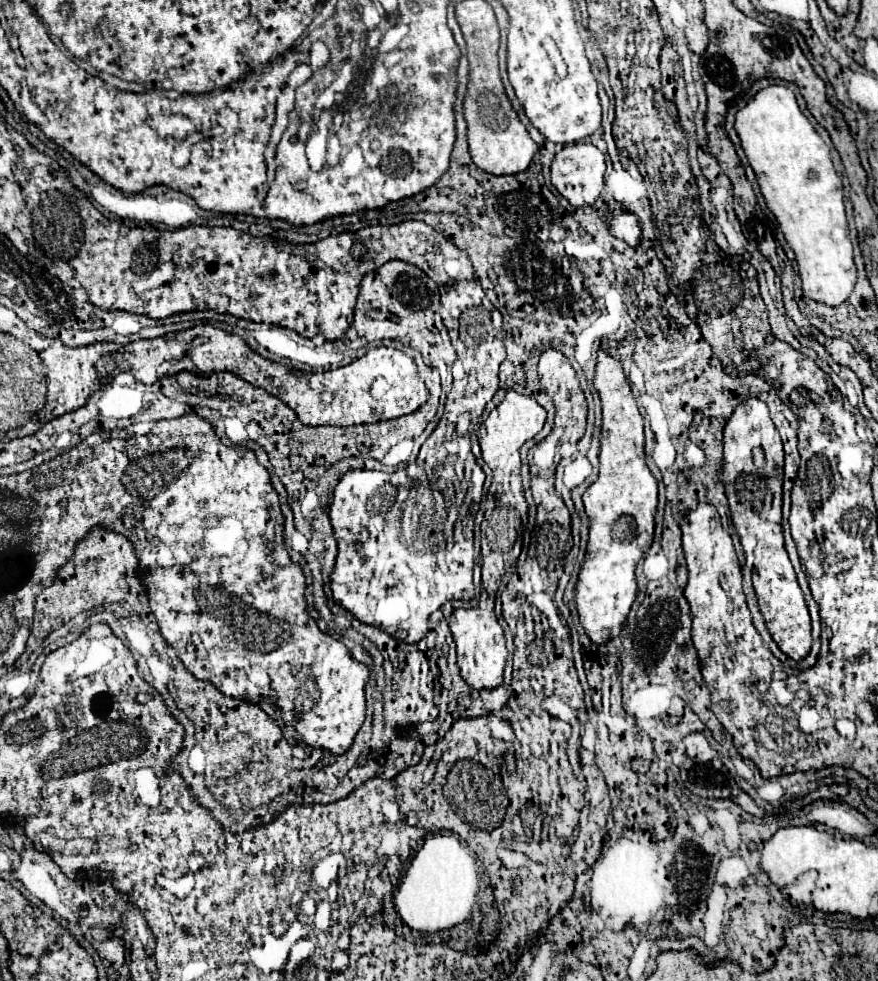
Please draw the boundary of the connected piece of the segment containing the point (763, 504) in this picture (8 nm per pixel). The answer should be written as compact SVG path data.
M761 399L743 401L733 411L723 431L723 447L725 447L723 483L733 517L733 524L731 520L728 532L733 540L739 563L742 566L747 564L753 567L753 587L771 637L787 657L791 657L793 661L801 661L803 657L807 657L811 649L811 619L803 599L803 591L797 583L793 565L783 545L781 511L779 507L773 505L777 493L769 489L771 483L765 477L761 479L751 459L753 447L763 447L763 443L769 441L773 441L773 445L769 447L779 445L779 433L769 417L767 405Z

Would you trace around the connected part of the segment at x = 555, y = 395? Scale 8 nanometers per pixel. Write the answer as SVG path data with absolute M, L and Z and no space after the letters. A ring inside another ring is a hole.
M547 349L541 359L539 359L539 379L541 379L541 387L543 391L551 397L551 401L555 403L555 429L551 431L551 435L557 435L555 439L559 439L561 435L565 435L565 429L569 425L585 425L585 417L587 417L587 403L585 403L585 395L579 387L579 379L575 375L575 369L571 367L569 359L557 351L557 349Z

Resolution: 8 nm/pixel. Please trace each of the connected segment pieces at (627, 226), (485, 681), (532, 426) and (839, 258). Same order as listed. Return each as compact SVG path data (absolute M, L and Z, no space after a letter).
M613 209L605 217L607 229L613 237L625 241L629 247L637 249L641 245L641 221L633 211L627 209Z
M481 553L481 571L483 571L483 591L481 601L473 609L457 609L449 617L449 627L457 643L457 665L461 669L461 677L467 685L475 689L495 689L503 683L503 665L507 659L503 629L497 623L493 605L495 593L501 585L501 577L505 575L505 565L517 561L519 553Z
M507 391L505 399L489 413L489 417L479 427L477 439L479 439L481 455L483 455L483 461L493 471L493 483L491 483L491 489L487 495L485 513L495 513L495 517L499 517L499 513L503 513L503 509L515 509L515 517L521 517L519 507L527 505L527 501L523 497L521 475L519 475L519 467L521 467L519 449L527 439L535 437L543 429L545 415L547 415L545 409L535 399L515 393L515 391Z
M771 85L771 87L761 89L753 97L753 101L737 113L735 129L739 133L743 151L757 175L767 207L777 217L781 231L797 257L799 275L803 281L803 295L813 301L825 303L829 307L837 307L845 303L855 287L857 267L853 263L853 245L851 245L851 237L847 229L847 217L845 217L845 205L843 205L843 183L831 163L827 143L813 129L809 119L801 113L795 93L783 85Z

